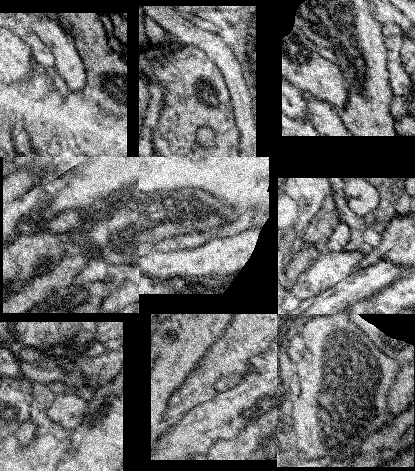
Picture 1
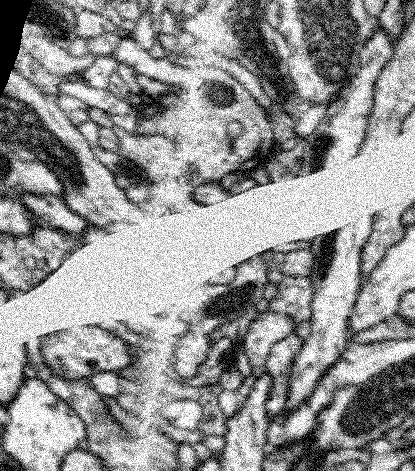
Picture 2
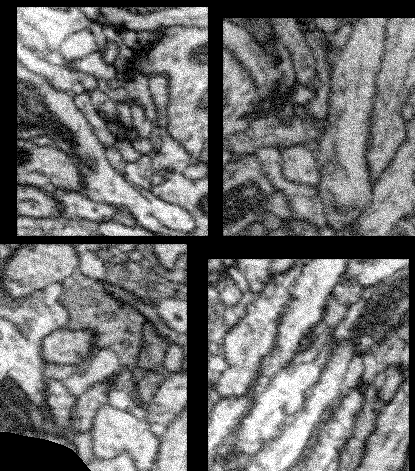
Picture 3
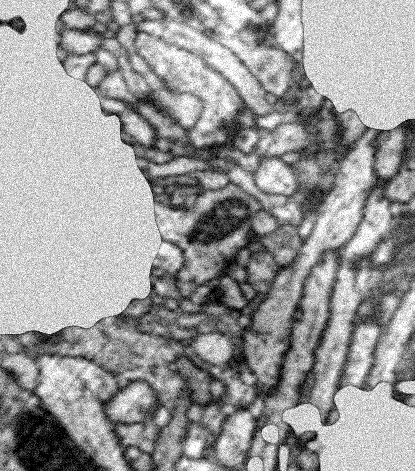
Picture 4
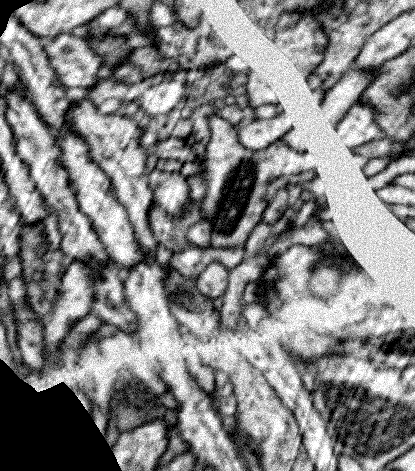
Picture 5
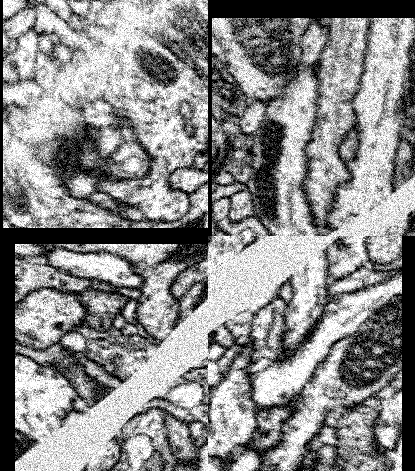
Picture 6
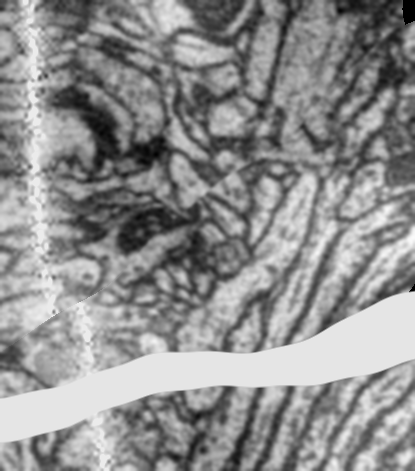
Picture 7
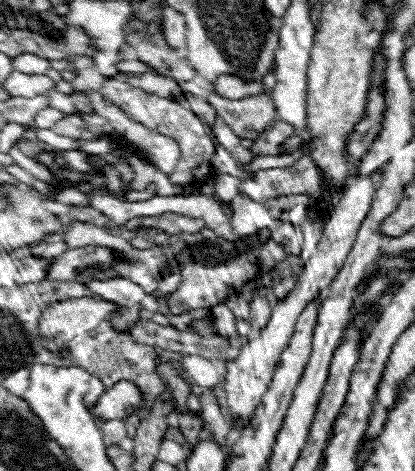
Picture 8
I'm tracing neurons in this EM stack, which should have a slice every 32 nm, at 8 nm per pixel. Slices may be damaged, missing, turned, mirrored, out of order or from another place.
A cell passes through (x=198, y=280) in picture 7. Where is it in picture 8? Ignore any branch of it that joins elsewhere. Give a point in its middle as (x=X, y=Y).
(x=263, y=303)

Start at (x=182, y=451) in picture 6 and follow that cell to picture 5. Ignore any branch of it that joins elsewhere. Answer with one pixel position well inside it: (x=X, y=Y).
(x=153, y=63)

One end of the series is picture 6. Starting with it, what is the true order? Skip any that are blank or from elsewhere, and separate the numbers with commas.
6, 2, 1, 3, 5, 4, 8, 7

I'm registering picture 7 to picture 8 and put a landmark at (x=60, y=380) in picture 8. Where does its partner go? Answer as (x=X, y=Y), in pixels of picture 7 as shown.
(x=4, y=379)

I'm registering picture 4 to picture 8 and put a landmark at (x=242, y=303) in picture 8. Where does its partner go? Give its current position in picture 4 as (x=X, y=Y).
(x=241, y=270)

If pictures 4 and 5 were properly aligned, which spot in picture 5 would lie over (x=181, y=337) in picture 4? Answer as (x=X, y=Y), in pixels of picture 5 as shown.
(x=192, y=87)

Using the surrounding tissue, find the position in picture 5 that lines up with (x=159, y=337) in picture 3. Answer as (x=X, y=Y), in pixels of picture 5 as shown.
(x=157, y=69)

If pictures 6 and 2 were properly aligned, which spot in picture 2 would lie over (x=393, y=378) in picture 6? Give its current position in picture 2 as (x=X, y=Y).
(x=387, y=433)

